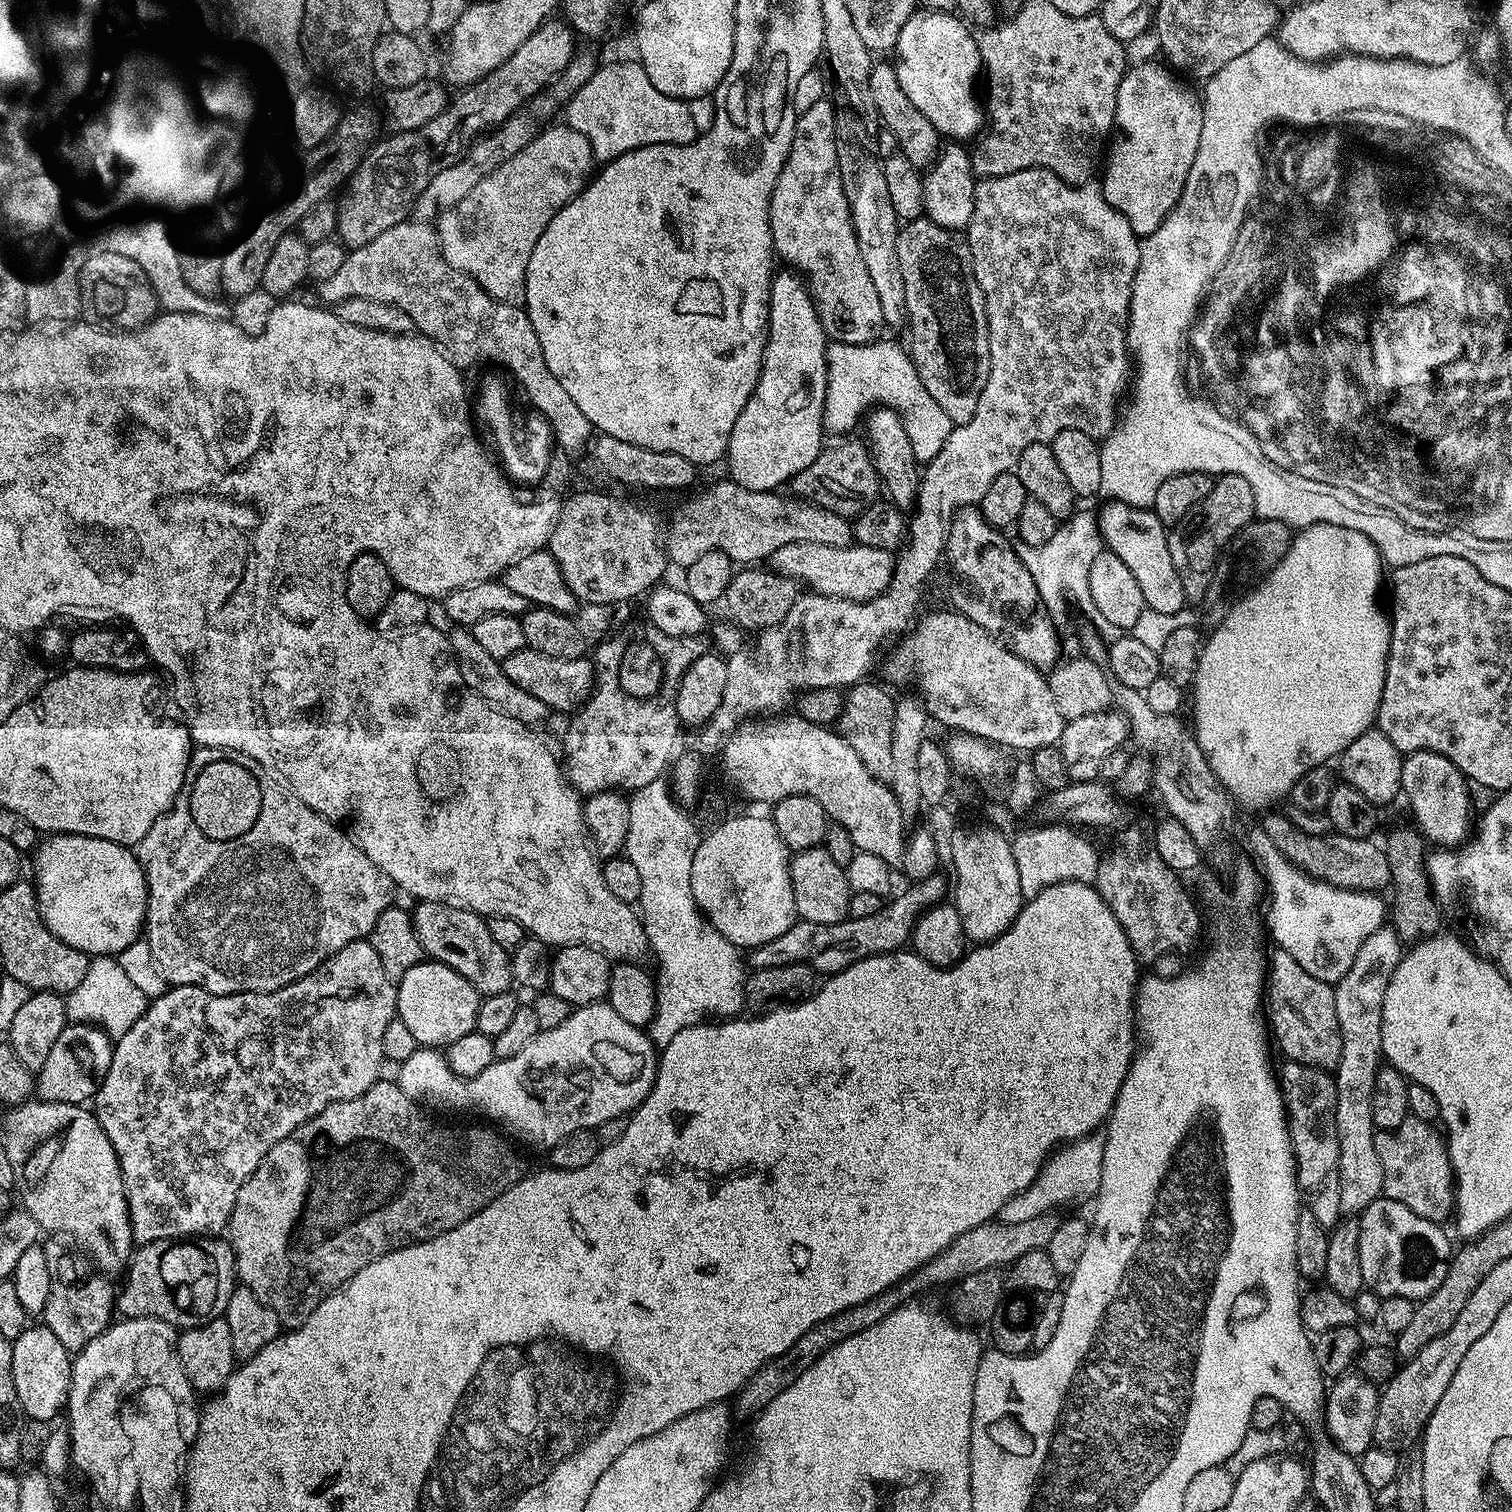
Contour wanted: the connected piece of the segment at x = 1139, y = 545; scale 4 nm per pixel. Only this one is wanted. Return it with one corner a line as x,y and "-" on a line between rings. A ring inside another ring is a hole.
1119,502
1105,503
1105,508
1098,512
1098,527
1100,538
1105,549
1113,552
1130,568
1130,573
1137,579
1142,590
1142,598
1149,609
1153,608
1160,616
1172,616
1186,607
1182,578
1178,578
1178,570
1174,570
1174,558
1170,558
1168,545
1169,529
1163,524
1151,508
1135,508

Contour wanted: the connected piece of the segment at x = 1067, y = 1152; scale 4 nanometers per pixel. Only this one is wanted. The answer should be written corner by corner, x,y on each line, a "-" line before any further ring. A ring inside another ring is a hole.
1097,1130
1091,1136
1071,1141
1057,1147
1052,1155
1040,1167
1040,1173
1025,1192
1017,1194
1013,1200
1002,1206
999,1219
1006,1224
1026,1222
1037,1214
1059,1209
1059,1204
1068,1204
1071,1200
1084,1200
1095,1197
1102,1182
1102,1158
1106,1154
1104,1132

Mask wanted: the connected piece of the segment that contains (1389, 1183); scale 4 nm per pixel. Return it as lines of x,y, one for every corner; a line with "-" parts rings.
1409,1115
1402,1124
1376,1134
1376,1149
1384,1171
1383,1195
1410,1206
1414,1214
1427,1220
1444,1222
1454,1212
1454,1177
1448,1145
1435,1123

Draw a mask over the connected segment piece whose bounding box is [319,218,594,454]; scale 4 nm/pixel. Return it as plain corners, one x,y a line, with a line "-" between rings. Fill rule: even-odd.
412,218
398,226
390,226
390,230
386,230
386,234
378,234
374,242
366,242
366,246
351,249
338,274
319,285
320,296
325,300
321,301
328,306
336,306
332,304
339,300
351,302
355,299
391,304
412,319
412,327
419,335
427,336
432,343
440,345
448,353
452,363
461,369
467,370
479,360
493,360
494,363
509,368
513,378
524,387
529,402
536,407
533,409
549,424
553,441
569,454
580,452
583,448
585,451
586,445
594,436
592,423
586,418
586,414
582,414
582,410
578,410
577,404
570,399
570,394
566,394
562,382
558,382
558,378
550,374
550,366
546,366
546,354
542,354
542,342
538,342
538,334
534,334
534,326
530,326
527,311
521,305
494,299
471,276
450,267
440,253
437,229
432,227
431,223

